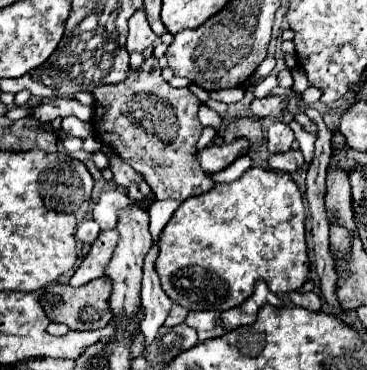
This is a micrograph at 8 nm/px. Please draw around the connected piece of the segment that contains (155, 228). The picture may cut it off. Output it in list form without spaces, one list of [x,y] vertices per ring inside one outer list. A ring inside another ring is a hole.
[[[175,199],[169,201],[155,201],[155,207],[149,207],[149,227],[151,227],[151,235],[155,235],[155,241],[161,233],[161,229],[167,225],[167,221],[171,219],[171,215],[175,213],[179,203],[175,203]]]

